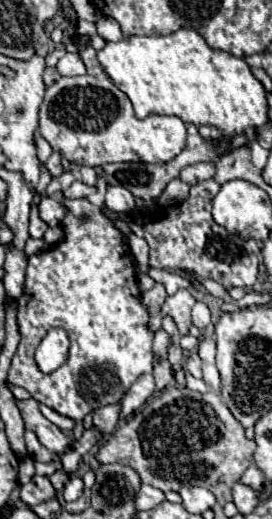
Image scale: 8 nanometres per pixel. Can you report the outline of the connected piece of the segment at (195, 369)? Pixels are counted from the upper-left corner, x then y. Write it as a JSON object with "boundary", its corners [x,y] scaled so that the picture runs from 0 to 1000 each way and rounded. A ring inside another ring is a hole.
{"boundary":[[[699,678],[699,682],[684,686],[676,709],[684,709],[713,728],[743,728],[743,694],[735,694],[728,678]]]}

